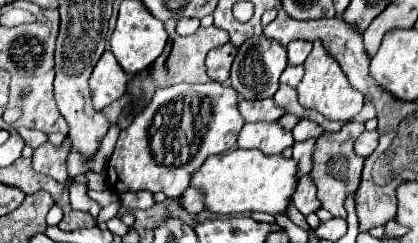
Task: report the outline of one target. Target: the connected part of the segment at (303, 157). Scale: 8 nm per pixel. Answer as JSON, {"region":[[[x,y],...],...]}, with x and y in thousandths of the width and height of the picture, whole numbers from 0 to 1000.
{"region":[[[751,572],[722,580],[722,588],[703,588],[703,638],[699,654],[713,671],[713,712],[708,737],[722,720],[742,712],[742,671],[746,671],[746,621],[751,621]]]}

